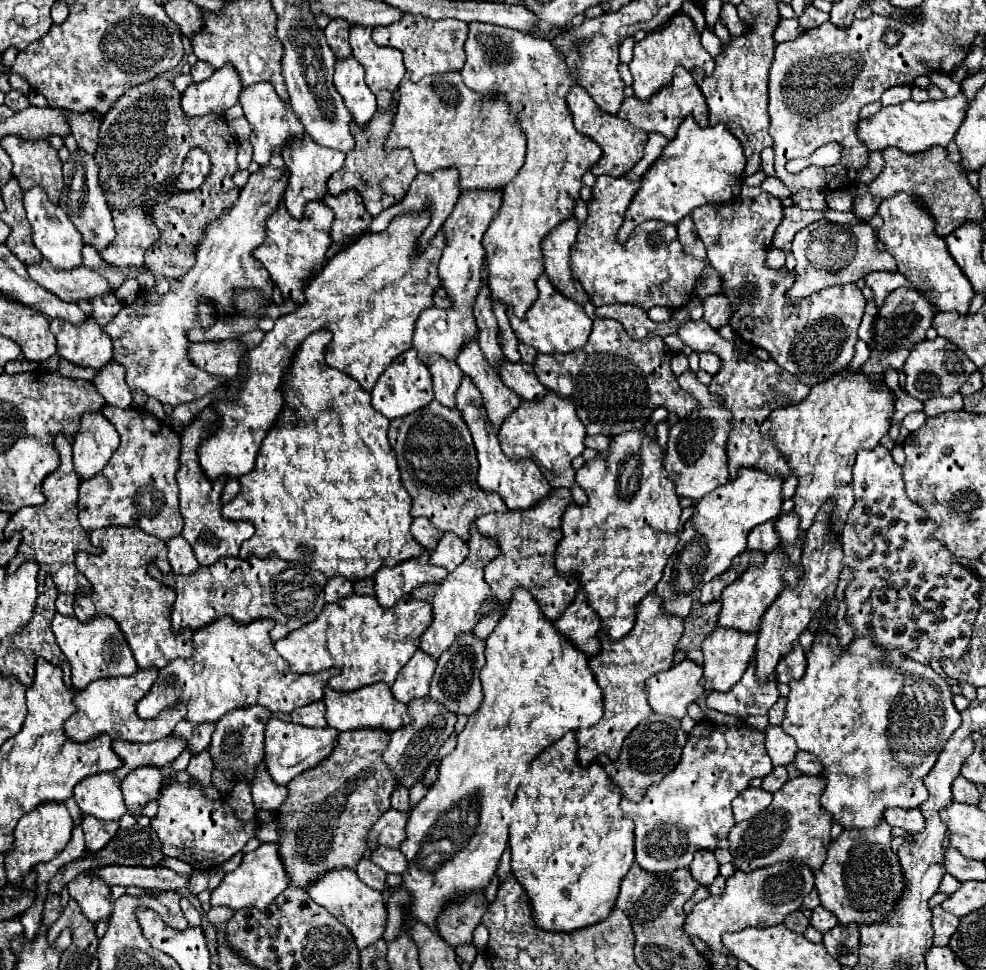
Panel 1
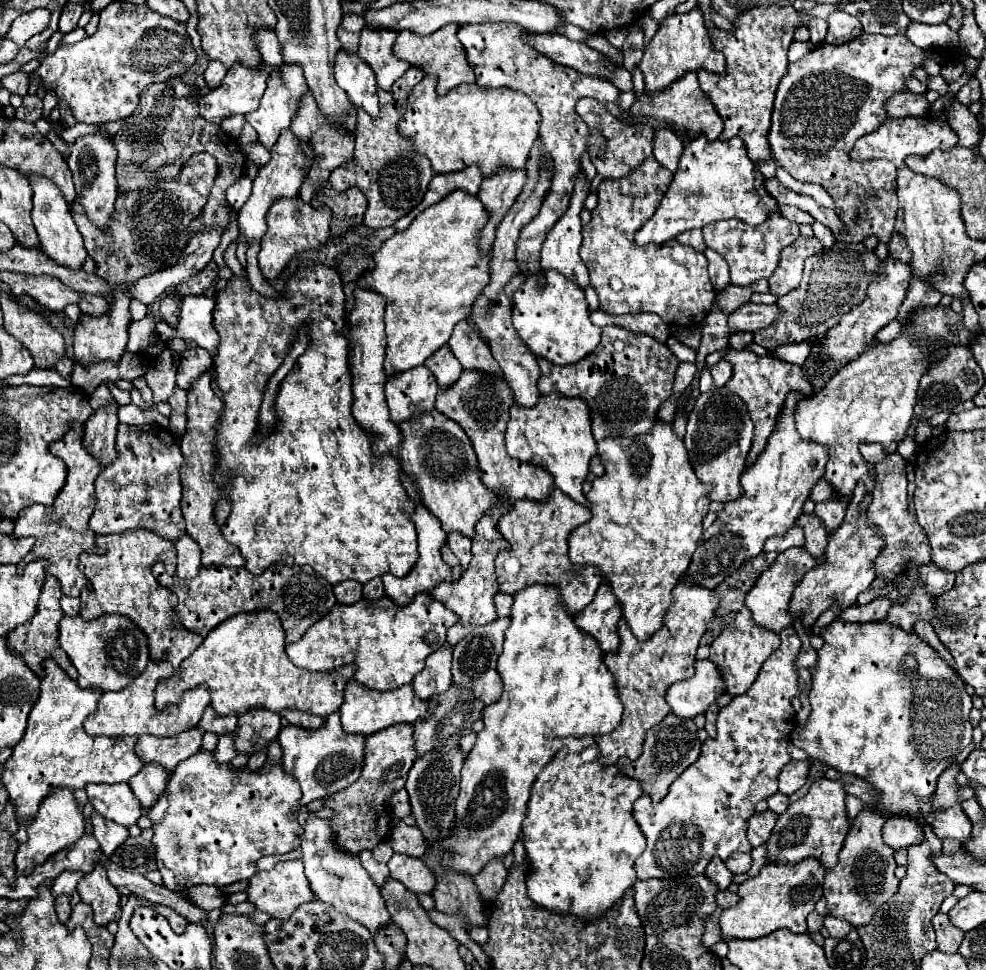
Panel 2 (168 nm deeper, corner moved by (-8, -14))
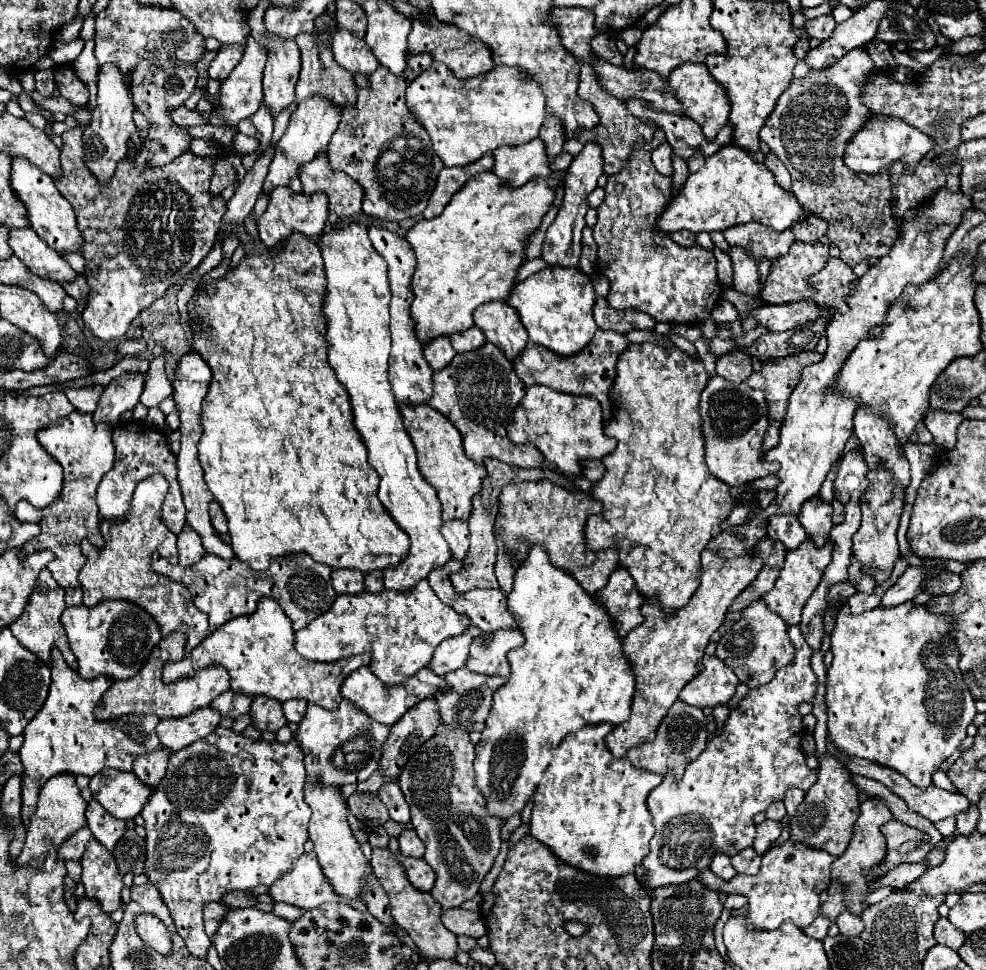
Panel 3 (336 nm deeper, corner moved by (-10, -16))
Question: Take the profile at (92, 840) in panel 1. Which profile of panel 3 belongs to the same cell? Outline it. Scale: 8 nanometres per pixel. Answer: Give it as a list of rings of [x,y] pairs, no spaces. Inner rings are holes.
[[[90,800],[86,818],[88,818],[88,828],[92,830],[92,836],[112,852],[114,844],[126,832],[126,824],[114,816],[110,816],[96,800]]]

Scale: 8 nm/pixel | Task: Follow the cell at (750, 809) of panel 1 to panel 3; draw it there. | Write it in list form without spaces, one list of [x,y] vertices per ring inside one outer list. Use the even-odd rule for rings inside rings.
[[[764,820],[762,824],[756,826],[756,838],[754,838],[754,850],[756,854],[764,854],[772,844],[774,840],[780,836],[782,832],[782,824],[780,822],[774,822],[774,820]]]

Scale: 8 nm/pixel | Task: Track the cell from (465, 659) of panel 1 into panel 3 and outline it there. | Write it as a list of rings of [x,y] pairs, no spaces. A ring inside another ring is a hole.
[[[500,628],[494,632],[484,632],[470,644],[470,654],[466,660],[466,668],[476,674],[486,676],[502,676],[510,678],[510,668],[506,660],[506,652],[524,644],[524,636],[518,628]]]

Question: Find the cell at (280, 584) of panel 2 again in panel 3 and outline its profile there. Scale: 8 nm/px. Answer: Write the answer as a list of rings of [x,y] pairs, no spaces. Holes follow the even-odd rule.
[[[154,552],[152,570],[170,580],[186,584],[186,588],[192,594],[194,606],[208,616],[210,632],[220,628],[232,618],[252,614],[256,610],[256,604],[262,598],[274,598],[282,606],[286,616],[292,620],[292,630],[298,632],[306,628],[314,618],[330,610],[332,602],[338,596],[330,582],[332,570],[326,564],[314,562],[306,552],[296,552],[296,554],[282,556],[282,558],[274,558],[266,572],[254,572],[246,562],[240,562],[240,560],[228,562],[214,554],[206,554],[192,568],[182,568],[180,564],[174,566],[168,560],[164,560],[158,552]]]

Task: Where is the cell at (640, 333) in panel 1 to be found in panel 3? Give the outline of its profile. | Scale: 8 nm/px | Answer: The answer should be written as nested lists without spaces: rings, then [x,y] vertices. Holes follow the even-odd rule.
[[[598,298],[594,304],[594,320],[602,330],[614,330],[620,334],[628,334],[632,330],[652,330],[656,320],[650,314],[636,310],[614,310],[606,304],[606,298]]]

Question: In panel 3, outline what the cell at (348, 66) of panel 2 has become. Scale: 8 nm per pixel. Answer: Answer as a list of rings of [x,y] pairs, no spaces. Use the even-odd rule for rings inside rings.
[[[340,28],[334,36],[332,54],[344,70],[348,70],[352,74],[362,74],[366,78],[370,76],[370,72],[374,72],[380,66],[378,60],[374,58],[374,54],[370,52],[370,48],[366,48],[366,42],[354,38],[344,28]]]

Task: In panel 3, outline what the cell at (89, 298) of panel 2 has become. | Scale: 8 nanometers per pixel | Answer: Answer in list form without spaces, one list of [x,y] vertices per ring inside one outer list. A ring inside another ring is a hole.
[[[78,276],[74,282],[64,284],[64,288],[66,288],[68,296],[72,296],[74,300],[88,300],[90,298],[90,288],[88,288],[84,276]]]

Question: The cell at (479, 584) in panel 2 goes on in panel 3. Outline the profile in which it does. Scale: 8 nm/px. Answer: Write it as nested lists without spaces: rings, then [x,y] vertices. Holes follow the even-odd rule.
[[[486,460],[486,472],[488,472],[488,476],[484,478],[482,490],[472,500],[474,510],[472,510],[472,516],[468,518],[468,524],[470,524],[470,550],[468,550],[468,556],[464,560],[464,568],[460,572],[456,572],[456,574],[450,574],[450,580],[454,584],[456,594],[466,594],[468,590],[474,590],[474,588],[498,588],[498,580],[494,576],[494,564],[496,564],[494,524],[496,524],[498,514],[500,514],[498,496],[500,496],[500,492],[502,492],[502,488],[506,484],[524,482],[524,480],[540,480],[542,478],[542,470],[514,468],[514,466],[502,464],[498,460]]]

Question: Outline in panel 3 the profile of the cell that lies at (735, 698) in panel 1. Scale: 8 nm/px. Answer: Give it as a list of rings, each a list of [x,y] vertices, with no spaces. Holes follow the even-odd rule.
[[[790,626],[788,636],[794,644],[794,660],[786,664],[786,668],[780,668],[770,684],[750,690],[748,696],[738,702],[738,706],[730,712],[722,734],[712,738],[706,744],[702,756],[688,764],[680,782],[676,782],[674,776],[668,772],[662,784],[650,792],[646,804],[654,818],[656,834],[650,840],[650,854],[642,860],[644,876],[640,882],[644,886],[656,888],[666,884],[684,884],[696,878],[702,870],[710,868],[710,862],[718,852],[734,856],[742,848],[752,846],[752,840],[756,836],[754,816],[758,812],[764,812],[772,802],[782,800],[788,788],[802,788],[806,792],[816,782],[816,772],[806,768],[804,752],[800,748],[804,728],[802,716],[798,712],[798,706],[802,702],[812,702],[816,692],[816,676],[810,668],[812,650],[800,634],[798,626]]]

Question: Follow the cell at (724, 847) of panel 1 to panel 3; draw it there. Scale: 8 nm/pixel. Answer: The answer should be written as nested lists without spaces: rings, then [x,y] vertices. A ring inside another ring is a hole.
[[[746,848],[732,856],[732,866],[738,874],[758,874],[760,870],[760,856],[754,852],[754,848]]]

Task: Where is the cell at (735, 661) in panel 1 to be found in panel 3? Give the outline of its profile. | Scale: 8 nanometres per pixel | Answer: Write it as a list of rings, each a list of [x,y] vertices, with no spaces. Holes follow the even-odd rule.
[[[756,600],[742,610],[742,618],[730,628],[730,632],[726,632],[718,640],[716,656],[736,672],[740,682],[744,682],[748,688],[758,688],[770,682],[776,670],[786,666],[794,658],[794,648],[786,630],[788,626],[780,620],[780,616],[770,612],[764,600]]]

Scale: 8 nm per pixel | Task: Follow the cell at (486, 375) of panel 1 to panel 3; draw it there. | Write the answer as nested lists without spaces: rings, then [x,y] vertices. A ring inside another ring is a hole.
[[[472,326],[472,328],[468,328],[468,330],[460,332],[460,334],[450,336],[450,342],[452,342],[454,350],[462,354],[462,352],[468,352],[468,350],[472,352],[474,348],[482,348],[482,344],[486,344],[486,338],[480,332],[480,328]]]

